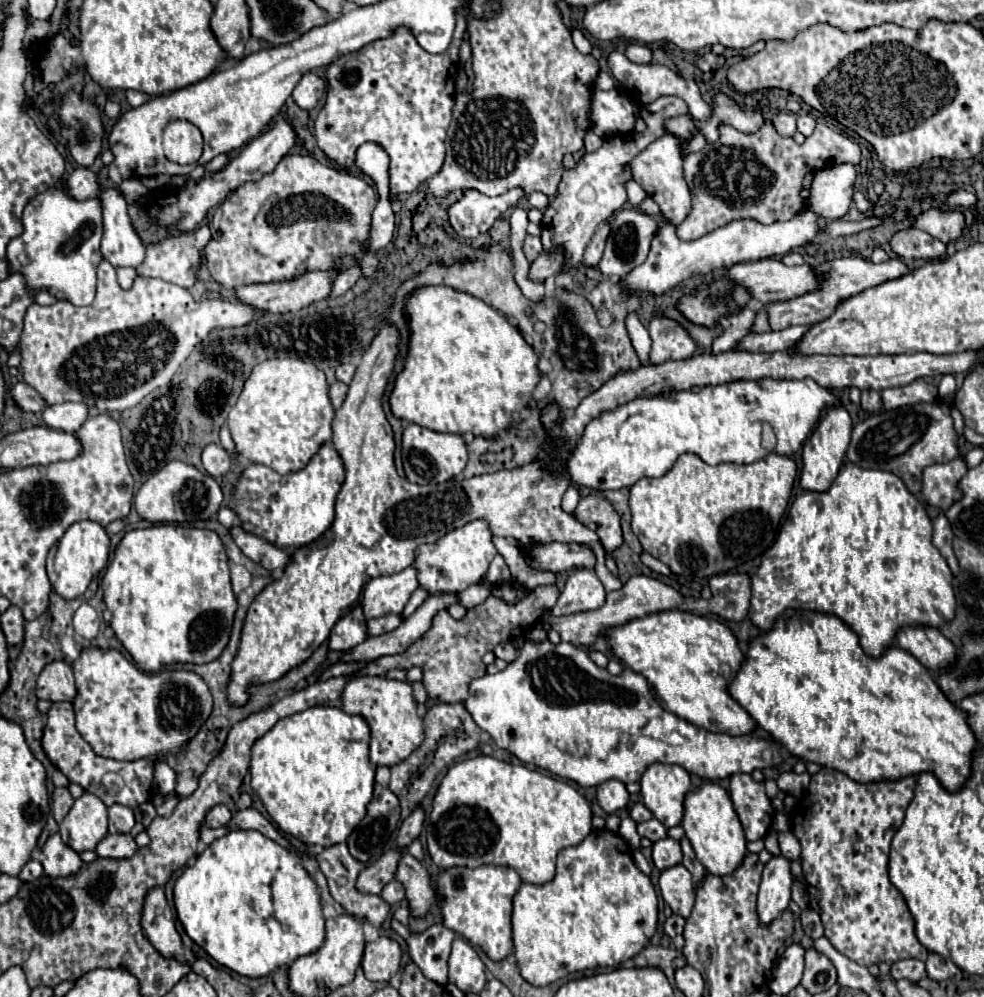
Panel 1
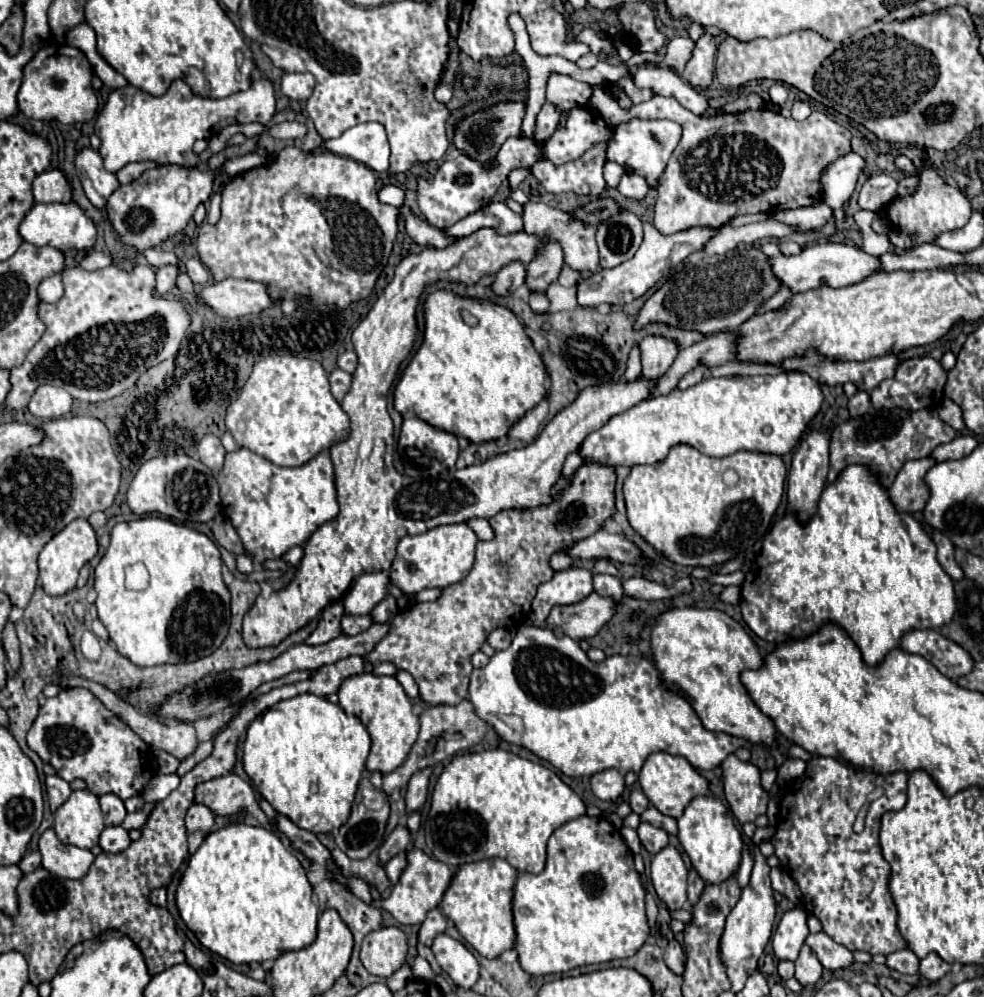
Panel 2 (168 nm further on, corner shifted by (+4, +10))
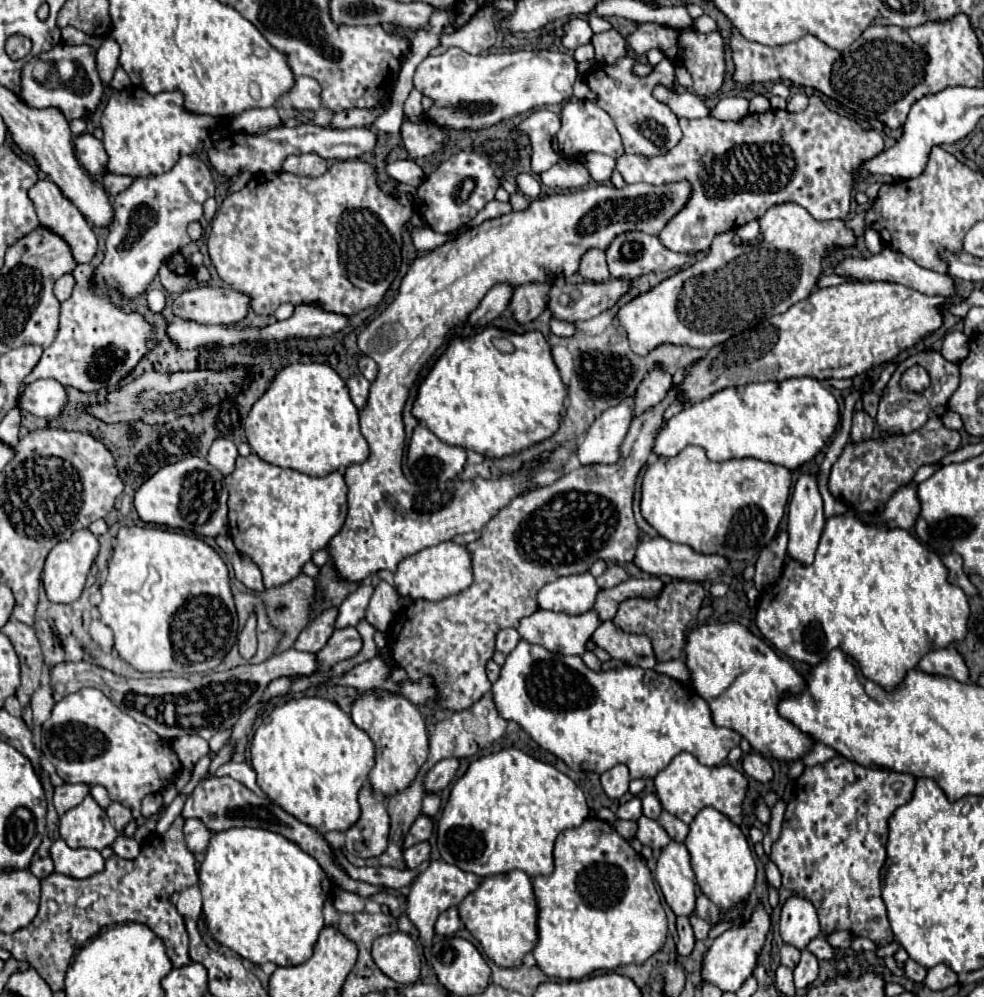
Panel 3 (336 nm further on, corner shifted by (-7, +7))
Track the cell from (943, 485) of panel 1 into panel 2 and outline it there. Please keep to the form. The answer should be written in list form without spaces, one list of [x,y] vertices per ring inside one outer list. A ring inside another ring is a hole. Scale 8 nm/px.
[[[926,457],[918,461],[908,461],[900,469],[896,481],[890,487],[890,499],[898,511],[916,513],[926,507],[926,501],[930,499],[930,489],[924,477],[926,471],[934,467],[934,463],[934,457]]]

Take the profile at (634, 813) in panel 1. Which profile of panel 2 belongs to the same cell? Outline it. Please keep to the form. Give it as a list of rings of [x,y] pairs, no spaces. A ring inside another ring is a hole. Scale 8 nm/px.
[[[634,789],[634,791],[630,793],[630,799],[628,799],[628,801],[630,801],[632,811],[638,813],[638,815],[640,815],[648,805],[650,805],[650,801],[646,799],[646,795],[644,795],[640,789]]]

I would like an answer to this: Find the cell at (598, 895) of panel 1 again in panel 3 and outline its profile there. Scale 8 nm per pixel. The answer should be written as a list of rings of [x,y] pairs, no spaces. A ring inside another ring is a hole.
[[[587,818],[581,826],[565,830],[555,840],[555,870],[549,876],[535,876],[533,890],[539,906],[539,940],[533,950],[537,966],[563,980],[581,980],[595,970],[613,970],[617,966],[643,964],[667,938],[667,918],[659,902],[651,872],[645,860],[627,844],[617,830],[599,820]]]

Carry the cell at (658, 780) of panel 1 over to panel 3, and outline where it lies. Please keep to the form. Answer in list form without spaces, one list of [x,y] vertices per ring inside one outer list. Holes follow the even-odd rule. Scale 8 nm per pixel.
[[[681,752],[671,760],[671,764],[665,770],[661,770],[655,776],[655,790],[661,800],[661,806],[669,814],[683,820],[685,824],[691,824],[697,812],[711,806],[719,810],[721,814],[725,814],[729,820],[733,820],[733,824],[739,826],[741,824],[741,804],[747,794],[747,778],[739,770],[735,770],[731,764],[703,766],[697,762],[695,756]]]

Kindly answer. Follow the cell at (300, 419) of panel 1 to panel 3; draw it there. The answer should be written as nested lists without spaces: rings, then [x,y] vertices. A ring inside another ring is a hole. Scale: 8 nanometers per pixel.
[[[291,364],[283,368],[269,390],[253,404],[245,420],[251,450],[269,464],[309,476],[327,476],[341,466],[361,464],[369,446],[359,432],[359,410],[351,402],[345,380],[325,364]]]

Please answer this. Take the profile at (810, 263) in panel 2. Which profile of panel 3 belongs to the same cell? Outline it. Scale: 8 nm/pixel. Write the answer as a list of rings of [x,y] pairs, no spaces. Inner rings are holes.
[[[883,248],[881,254],[875,254],[875,256],[869,256],[869,258],[847,258],[837,266],[837,274],[853,276],[859,282],[875,282],[875,280],[879,280],[879,282],[897,282],[897,284],[915,288],[915,290],[919,290],[919,292],[923,292],[927,296],[949,298],[949,296],[955,294],[955,282],[947,272],[941,274],[941,272],[921,268],[911,258],[907,258],[901,252],[895,252],[891,248]]]

